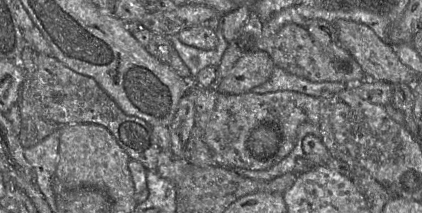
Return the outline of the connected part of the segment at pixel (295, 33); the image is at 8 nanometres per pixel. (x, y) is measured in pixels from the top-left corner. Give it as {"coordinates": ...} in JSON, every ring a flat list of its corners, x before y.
{"coordinates":[[294,23,284,25,275,35,270,55,274,66,312,82,339,82,354,85,366,79,357,61,342,46,322,49,317,46,306,28]]}

